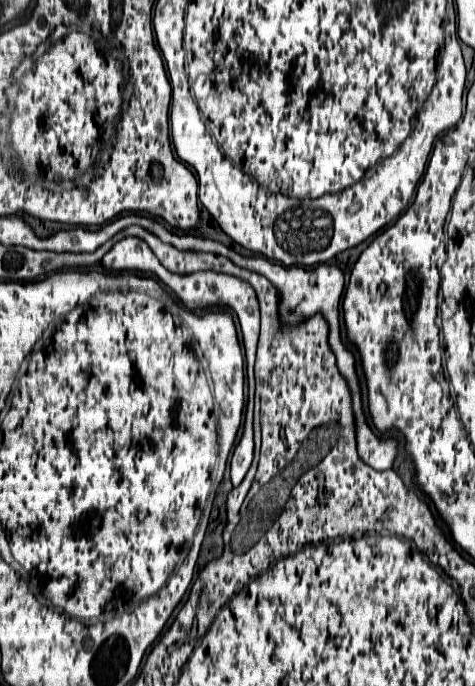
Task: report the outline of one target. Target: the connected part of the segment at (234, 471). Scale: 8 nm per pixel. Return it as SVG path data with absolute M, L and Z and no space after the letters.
M251 419L245 423L245 429L243 429L243 437L241 441L237 443L237 447L233 449L233 455L231 455L231 481L233 481L233 487L239 487L239 483L243 481L243 477L247 475L251 463L253 463L253 423Z

